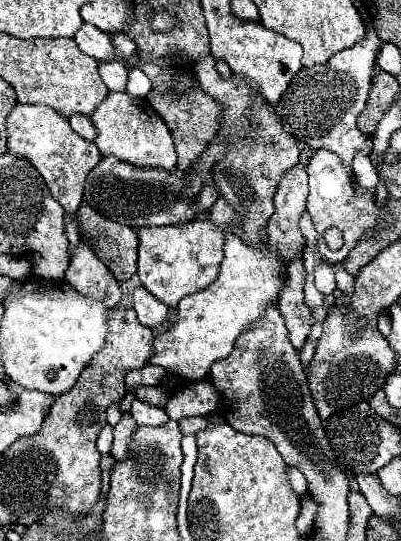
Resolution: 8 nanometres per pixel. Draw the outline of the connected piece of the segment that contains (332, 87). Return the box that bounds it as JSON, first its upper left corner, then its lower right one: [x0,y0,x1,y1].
[275,22,381,168]

